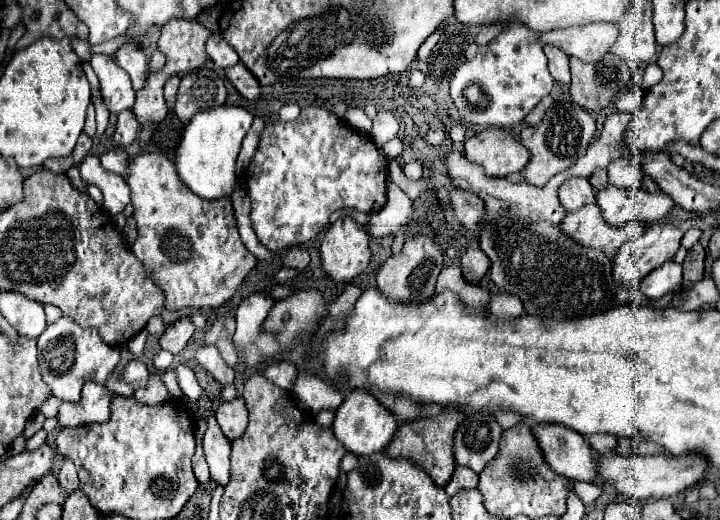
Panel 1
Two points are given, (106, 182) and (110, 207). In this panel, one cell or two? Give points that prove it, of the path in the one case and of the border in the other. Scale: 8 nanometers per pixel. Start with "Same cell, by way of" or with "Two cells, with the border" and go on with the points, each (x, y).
Same cell, by way of (108, 195)

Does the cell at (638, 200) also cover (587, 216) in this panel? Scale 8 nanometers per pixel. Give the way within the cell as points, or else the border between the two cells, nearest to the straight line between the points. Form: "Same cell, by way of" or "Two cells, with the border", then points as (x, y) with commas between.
Two cells, with the border (595, 202), (600, 207), (604, 221), (608, 225), (621, 227), (632, 221), (646, 225)

